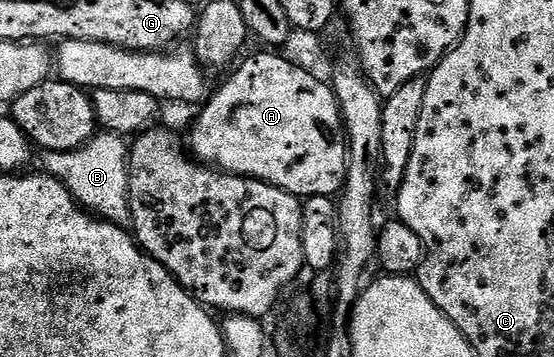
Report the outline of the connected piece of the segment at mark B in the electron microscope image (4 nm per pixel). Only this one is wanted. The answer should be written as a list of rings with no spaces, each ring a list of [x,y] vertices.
[[[99,132],[81,148],[76,150],[49,150],[42,156],[44,157],[42,169],[55,177],[75,197],[76,202],[84,210],[105,222],[130,223],[129,146],[124,135]]]

